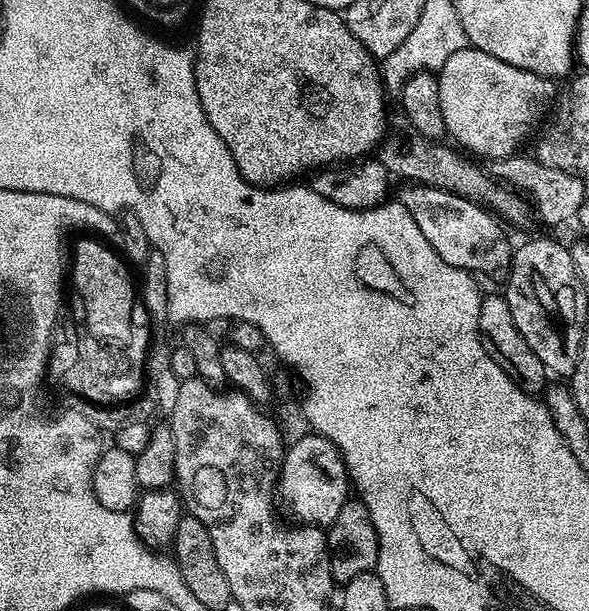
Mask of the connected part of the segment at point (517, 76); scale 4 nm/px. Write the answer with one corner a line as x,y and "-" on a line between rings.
470,45
453,53
437,74
441,89
441,114
445,117
448,136
452,140
455,138
456,144
469,147
474,156
484,155
487,161
506,159
516,154
522,148
519,146
526,141
527,134
535,126
540,126
539,118
548,114
557,95
556,80
497,61
497,57

